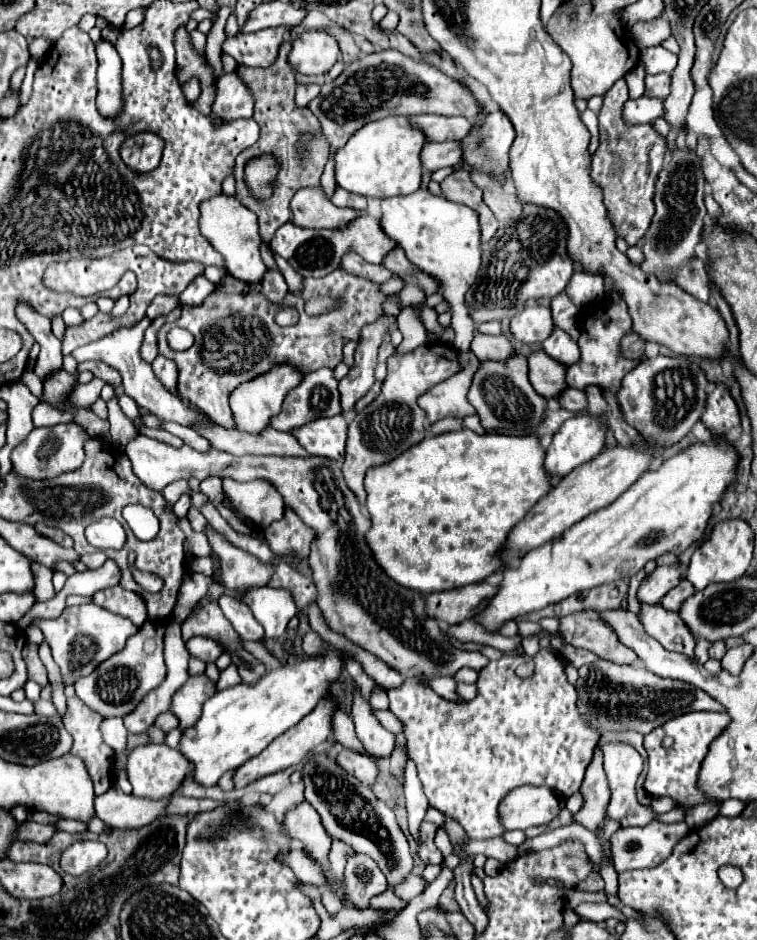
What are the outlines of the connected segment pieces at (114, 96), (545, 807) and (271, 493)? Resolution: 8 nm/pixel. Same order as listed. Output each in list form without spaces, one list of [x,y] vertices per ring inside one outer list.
[[[100,40],[96,44],[96,54],[98,54],[98,110],[106,114],[108,118],[118,114],[118,106],[122,106],[122,62],[116,52],[116,48]]]
[[[520,786],[518,790],[512,790],[504,800],[502,800],[502,824],[506,830],[526,830],[530,826],[544,826],[550,824],[558,812],[566,806],[566,800],[550,790],[548,786]]]
[[[222,480],[224,492],[240,514],[250,518],[258,528],[266,528],[284,516],[282,496],[268,482],[234,482]]]

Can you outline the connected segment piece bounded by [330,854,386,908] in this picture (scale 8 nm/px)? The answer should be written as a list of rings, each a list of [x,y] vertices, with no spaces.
[[[366,854],[348,856],[344,876],[346,876],[344,890],[334,886],[332,880],[330,880],[330,888],[336,890],[340,896],[346,892],[346,896],[356,908],[368,908],[370,898],[386,890],[386,876],[378,868],[378,864]]]

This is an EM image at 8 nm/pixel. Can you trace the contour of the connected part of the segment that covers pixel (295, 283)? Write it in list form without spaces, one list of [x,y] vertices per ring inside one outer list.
[[[274,254],[274,258],[276,258],[276,264],[278,264],[278,268],[282,270],[282,274],[284,274],[284,278],[286,278],[288,290],[290,290],[292,294],[300,294],[300,290],[302,290],[302,278],[300,278],[300,274],[294,272],[294,268],[288,266],[288,262],[286,262],[284,258],[278,258],[276,254]]]

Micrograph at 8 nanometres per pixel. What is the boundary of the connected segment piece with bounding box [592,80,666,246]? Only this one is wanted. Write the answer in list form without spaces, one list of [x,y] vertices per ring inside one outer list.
[[[618,80],[604,94],[604,104],[598,112],[600,144],[592,154],[592,178],[604,192],[604,204],[610,210],[610,220],[614,222],[616,234],[626,238],[632,246],[644,236],[654,216],[654,184],[662,170],[666,140],[656,134],[652,124],[626,126],[622,122],[622,106],[626,100],[628,86],[624,80]]]

